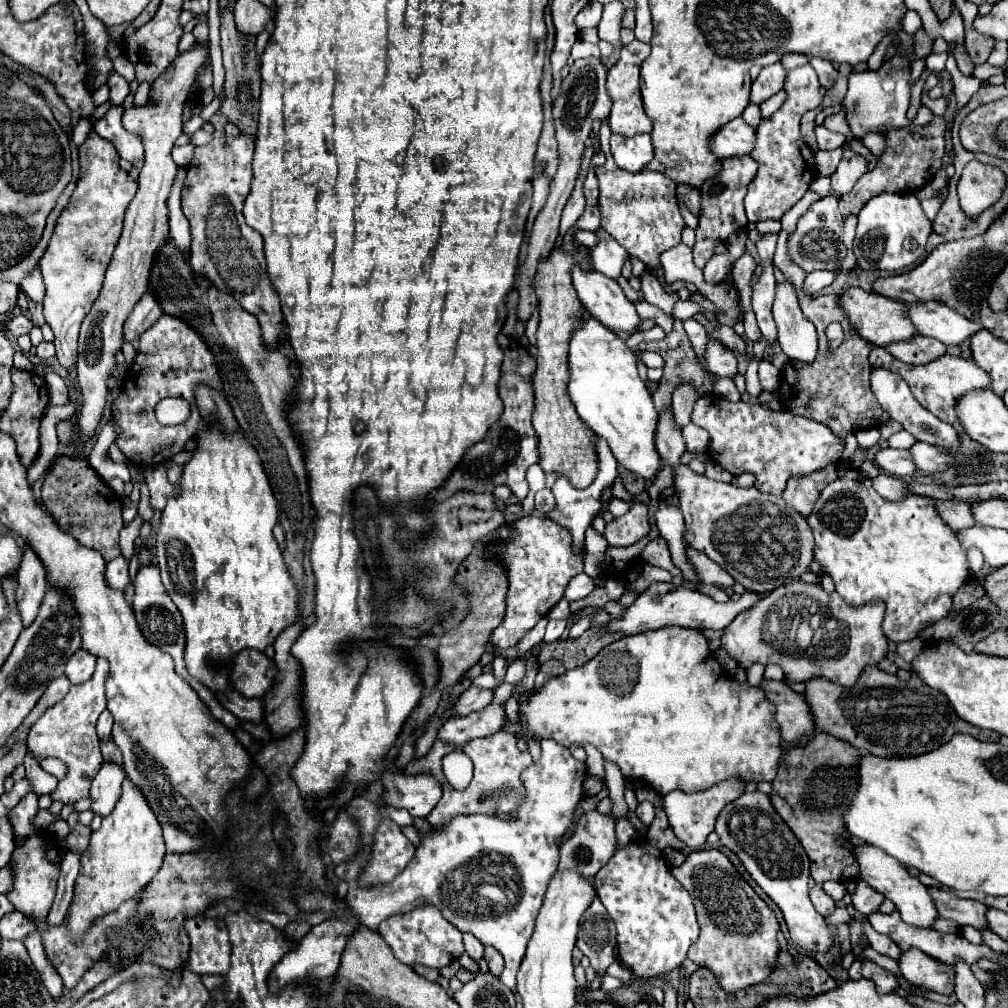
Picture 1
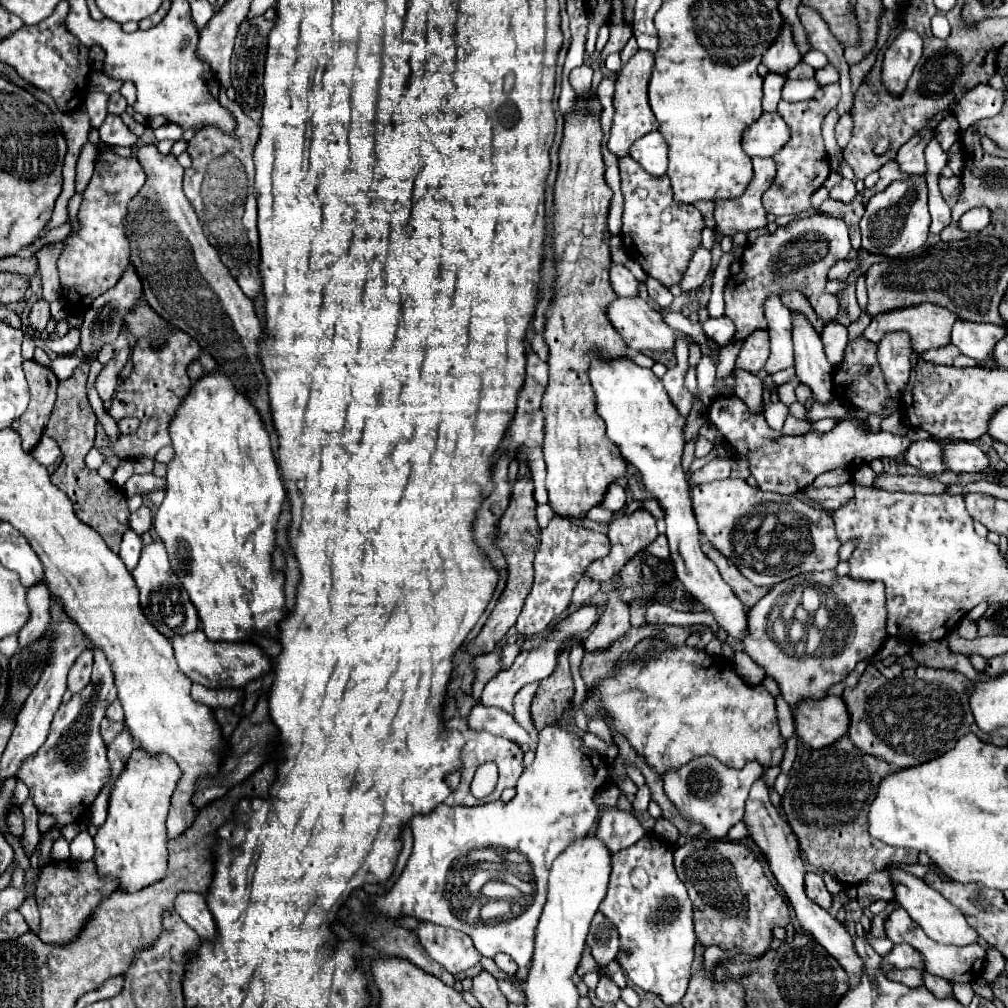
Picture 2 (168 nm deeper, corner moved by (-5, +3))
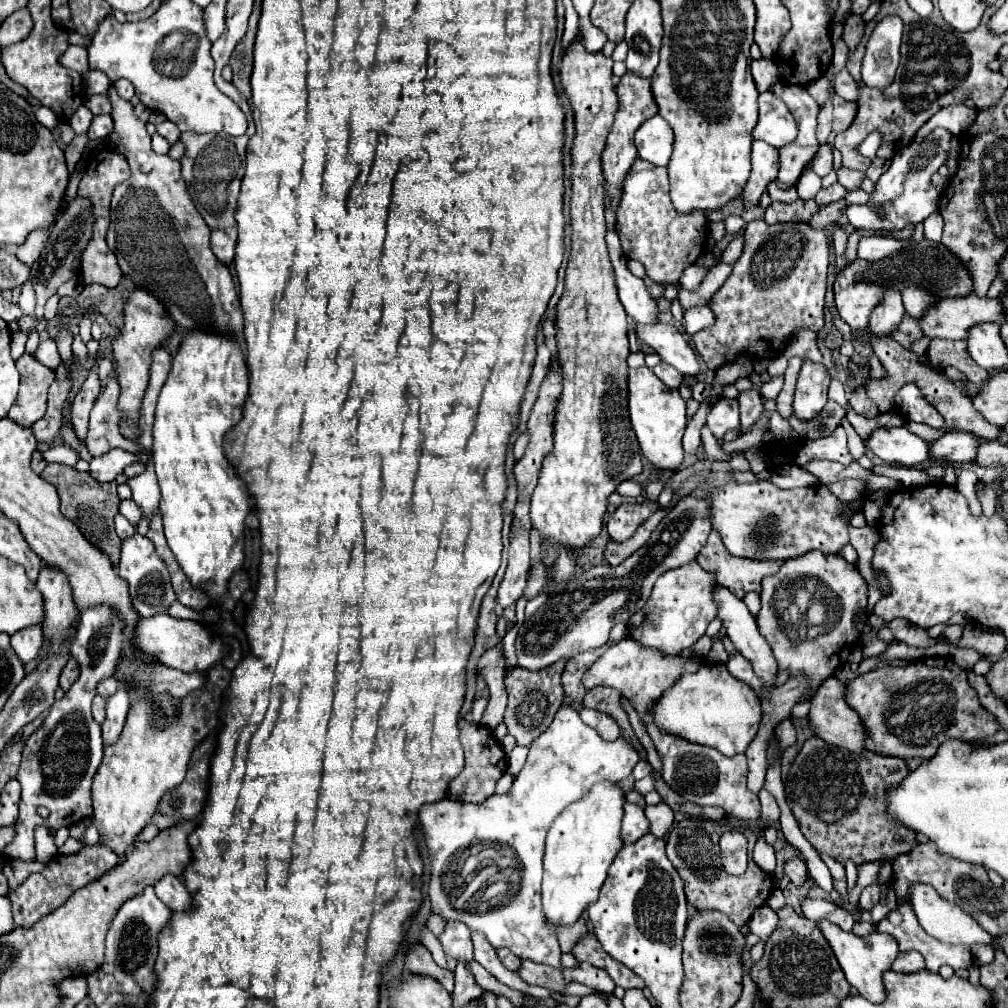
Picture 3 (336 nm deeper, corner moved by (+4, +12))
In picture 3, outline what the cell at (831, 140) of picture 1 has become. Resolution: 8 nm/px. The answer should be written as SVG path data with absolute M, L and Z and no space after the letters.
M835 94L835 98L833 98L833 130L843 132L853 122L853 116L857 116L857 102L841 100Z

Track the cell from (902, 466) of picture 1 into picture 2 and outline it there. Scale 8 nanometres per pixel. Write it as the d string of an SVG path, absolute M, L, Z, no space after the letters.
M928 439L928 441L914 441L910 445L910 449L906 449L906 453L902 455L904 463L920 469L926 475L932 473L942 473L944 465L942 465L942 449L938 445L938 441Z

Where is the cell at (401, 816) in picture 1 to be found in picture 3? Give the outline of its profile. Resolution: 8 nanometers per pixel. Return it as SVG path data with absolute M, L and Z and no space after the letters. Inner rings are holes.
M561 706L551 726L529 748L527 762L507 794L493 794L481 804L467 804L449 798L425 804L419 812L419 822L433 862L429 886L433 914L465 922L469 930L483 932L495 948L505 946L523 960L529 958L533 962L561 968L561 950L555 928L547 924L541 906L541 872L547 830L551 822L571 802L585 796L595 782L621 782L631 774L639 760L639 752L629 746L625 738L619 736L617 740L607 742L597 730L581 722L579 712L573 706ZM483 842L509 846L521 868L499 870L495 874L499 880L493 882L493 896L489 902L483 900L485 908L479 910L479 900L467 902L463 892L473 872L481 868L483 860L477 854L477 848Z

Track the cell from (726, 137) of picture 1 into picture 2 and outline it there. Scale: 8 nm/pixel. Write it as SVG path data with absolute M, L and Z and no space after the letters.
M764 113L742 135L742 149L748 157L772 157L788 141L790 131L778 113Z

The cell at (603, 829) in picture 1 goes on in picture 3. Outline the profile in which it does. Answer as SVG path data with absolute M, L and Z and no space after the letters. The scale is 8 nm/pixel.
M625 804L625 816L623 816L623 826L621 826L621 836L625 844L631 844L639 840L639 836L649 834L649 820L637 804Z

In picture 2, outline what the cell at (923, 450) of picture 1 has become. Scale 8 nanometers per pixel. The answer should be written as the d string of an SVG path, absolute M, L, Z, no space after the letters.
M940 443L942 447L942 463L948 471L954 473L972 473L986 471L988 457L974 443Z

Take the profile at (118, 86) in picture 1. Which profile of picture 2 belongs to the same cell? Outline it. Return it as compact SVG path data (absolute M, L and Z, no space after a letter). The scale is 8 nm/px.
M112 93L110 95L110 101L108 101L108 113L114 113L114 115L122 115L126 111L126 99L120 95L120 93Z

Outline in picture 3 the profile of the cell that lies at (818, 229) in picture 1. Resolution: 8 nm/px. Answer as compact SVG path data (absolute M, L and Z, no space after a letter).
M763 220L749 222L745 228L745 250L735 262L727 282L709 302L715 324L691 336L707 368L715 372L741 356L773 360L799 330L819 332L825 324L823 298L829 248L829 232L813 230L803 222L783 222L775 226Z

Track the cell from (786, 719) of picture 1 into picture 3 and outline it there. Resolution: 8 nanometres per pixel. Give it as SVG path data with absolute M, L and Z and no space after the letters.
M835 676L825 680L819 686L817 694L813 696L811 712L809 712L809 724L815 730L815 736L819 736L821 740L825 740L825 742L829 742L833 746L847 748L851 752L859 752L859 756L863 756L867 732L865 732L865 726L861 726L861 718L857 716L857 712L853 708L849 708L849 704L845 702L843 690L845 690L845 684L839 682Z

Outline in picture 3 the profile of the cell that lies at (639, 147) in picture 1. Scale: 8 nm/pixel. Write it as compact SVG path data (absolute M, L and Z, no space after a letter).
M657 114L637 130L635 144L639 150L639 158L655 166L667 166L673 152L673 130Z

